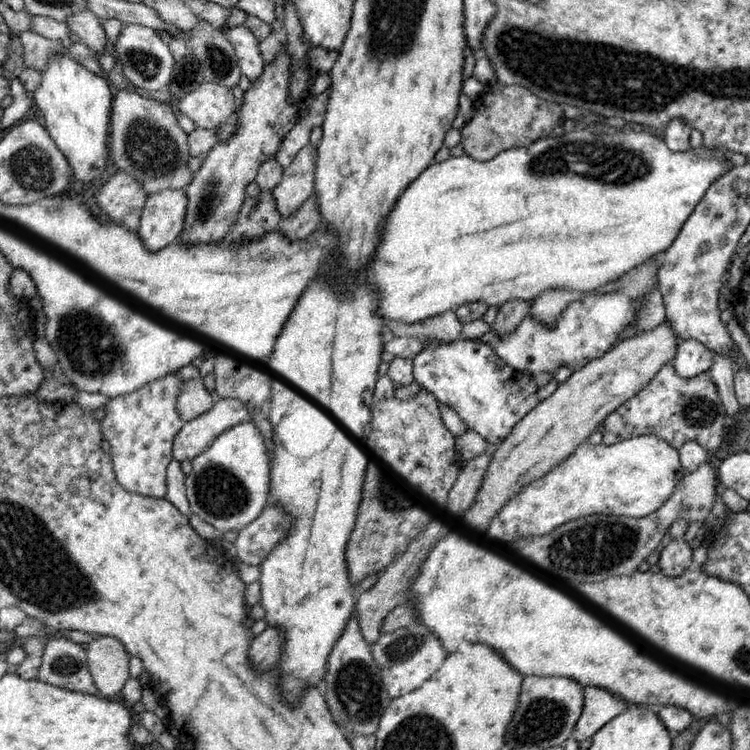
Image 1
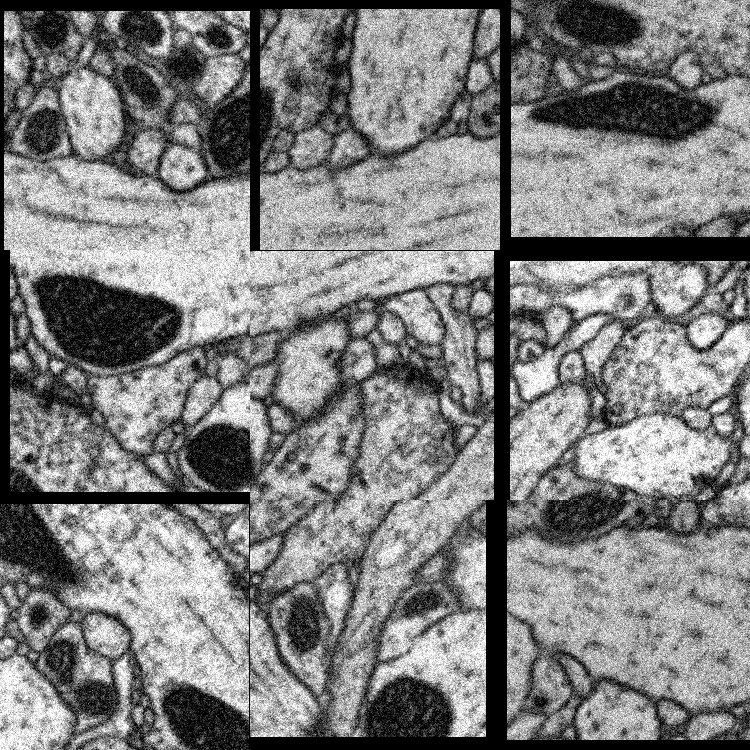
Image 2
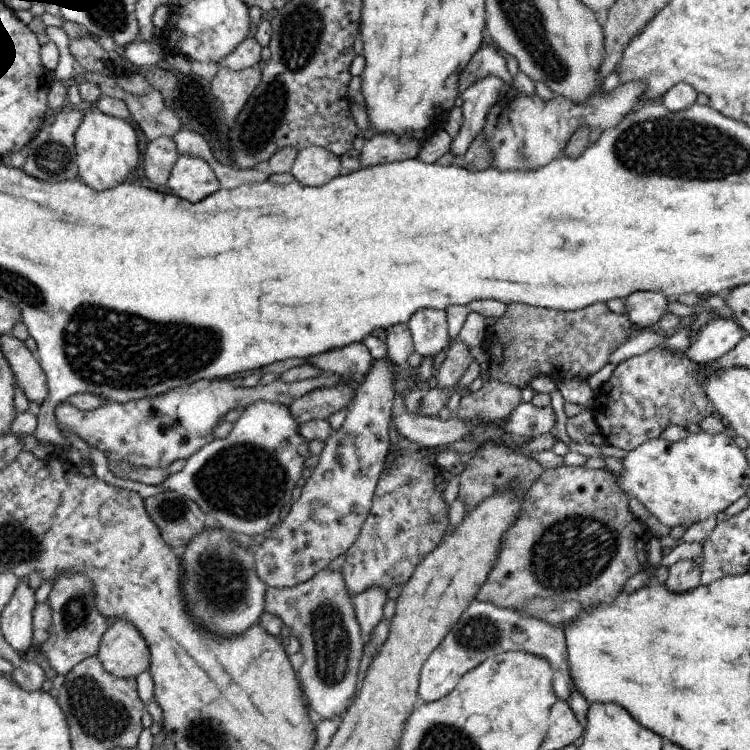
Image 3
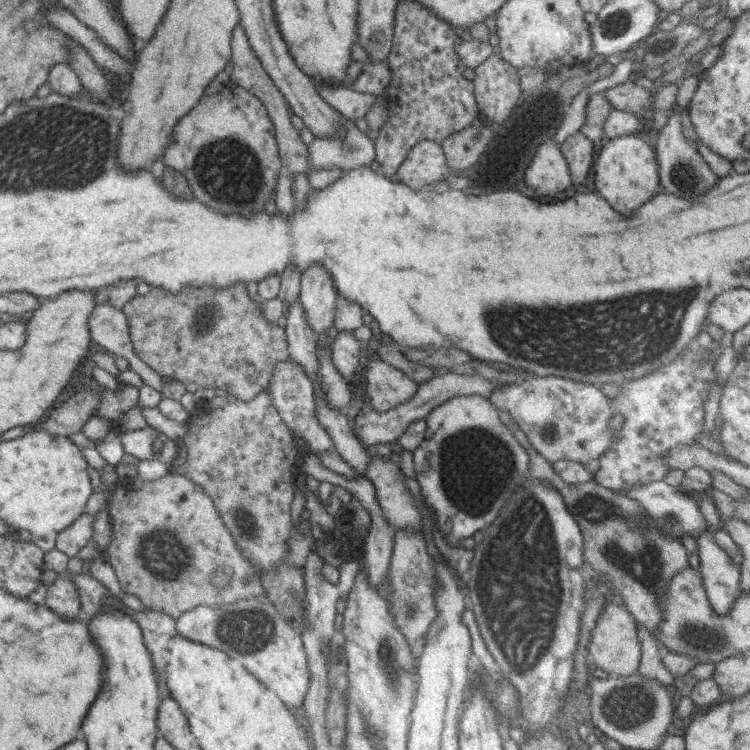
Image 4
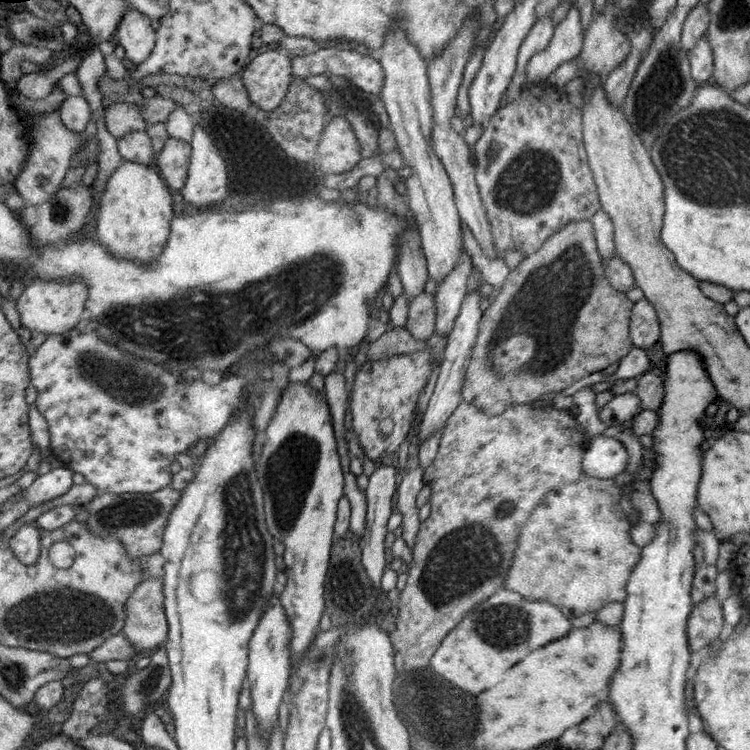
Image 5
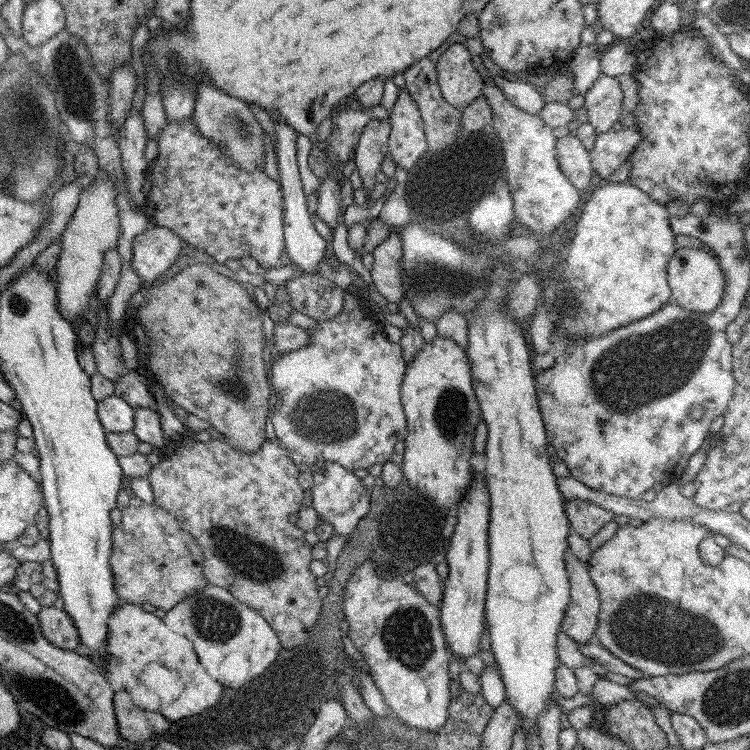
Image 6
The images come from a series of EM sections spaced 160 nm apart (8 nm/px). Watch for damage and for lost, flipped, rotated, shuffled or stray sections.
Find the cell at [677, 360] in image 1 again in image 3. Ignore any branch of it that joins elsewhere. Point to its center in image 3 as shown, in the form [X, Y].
[711, 343]

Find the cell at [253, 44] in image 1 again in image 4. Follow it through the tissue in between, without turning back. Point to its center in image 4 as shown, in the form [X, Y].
[540, 31]

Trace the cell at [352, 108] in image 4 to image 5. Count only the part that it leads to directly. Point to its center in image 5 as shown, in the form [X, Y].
[366, 73]

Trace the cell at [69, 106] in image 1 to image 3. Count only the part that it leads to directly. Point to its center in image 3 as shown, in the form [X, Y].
[107, 149]

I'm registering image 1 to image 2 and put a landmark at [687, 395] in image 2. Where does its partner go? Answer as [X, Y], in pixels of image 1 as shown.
[679, 420]

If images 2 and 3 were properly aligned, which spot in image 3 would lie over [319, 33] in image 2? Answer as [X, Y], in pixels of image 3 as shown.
[316, 52]

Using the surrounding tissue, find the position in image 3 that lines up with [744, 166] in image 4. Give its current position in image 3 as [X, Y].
[5, 166]

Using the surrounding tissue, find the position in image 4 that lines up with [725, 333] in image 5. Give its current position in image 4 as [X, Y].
[27, 334]

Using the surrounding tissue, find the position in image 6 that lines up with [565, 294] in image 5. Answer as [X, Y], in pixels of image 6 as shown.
[186, 291]

